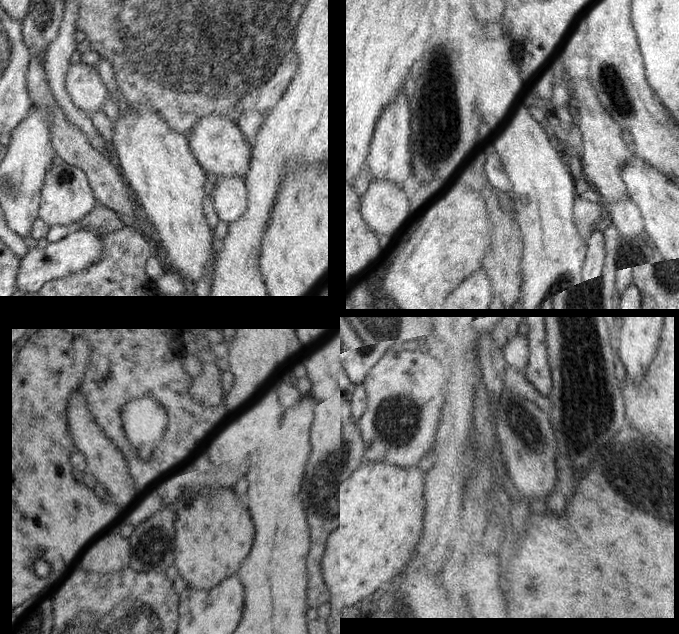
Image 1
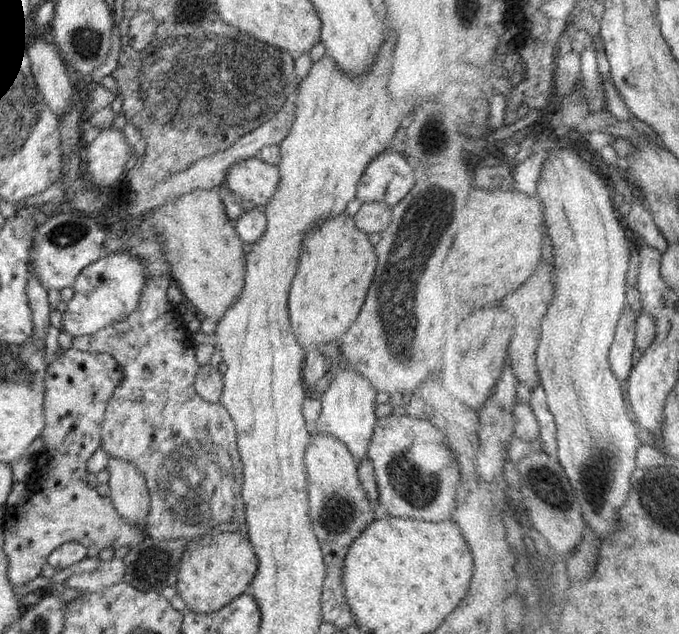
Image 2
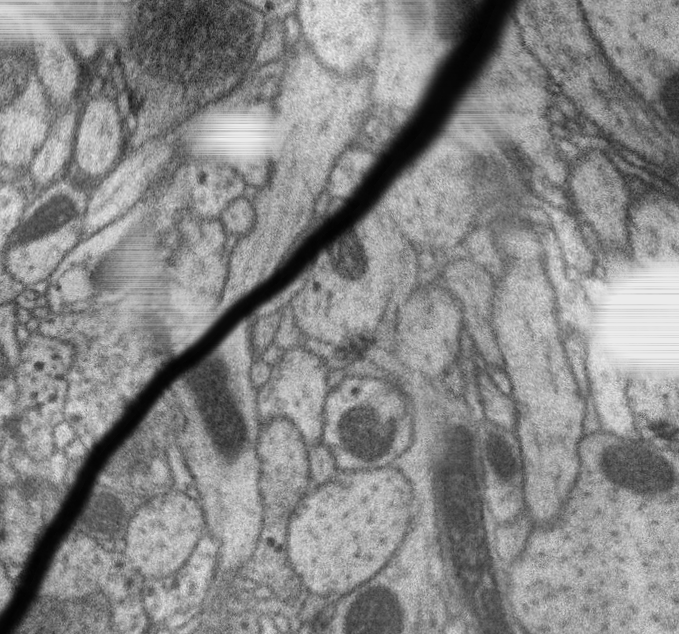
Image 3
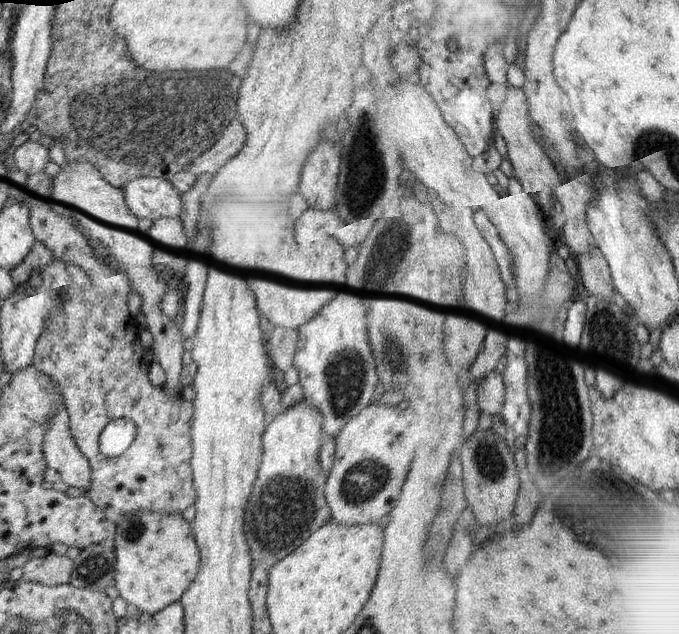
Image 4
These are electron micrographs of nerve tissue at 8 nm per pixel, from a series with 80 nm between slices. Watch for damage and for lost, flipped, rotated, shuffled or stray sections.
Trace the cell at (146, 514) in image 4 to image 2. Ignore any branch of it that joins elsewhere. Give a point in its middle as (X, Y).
(215, 568)

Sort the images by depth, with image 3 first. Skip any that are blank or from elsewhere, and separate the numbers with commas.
3, 2, 1, 4

